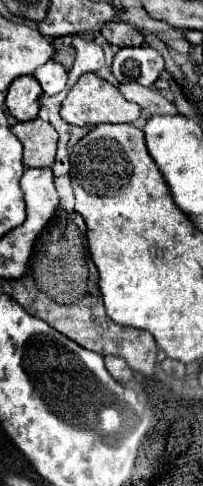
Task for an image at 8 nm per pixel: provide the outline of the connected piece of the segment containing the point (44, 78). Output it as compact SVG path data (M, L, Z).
M52 59L46 65L38 67L34 71L34 77L38 79L46 95L56 95L66 87L66 69Z

